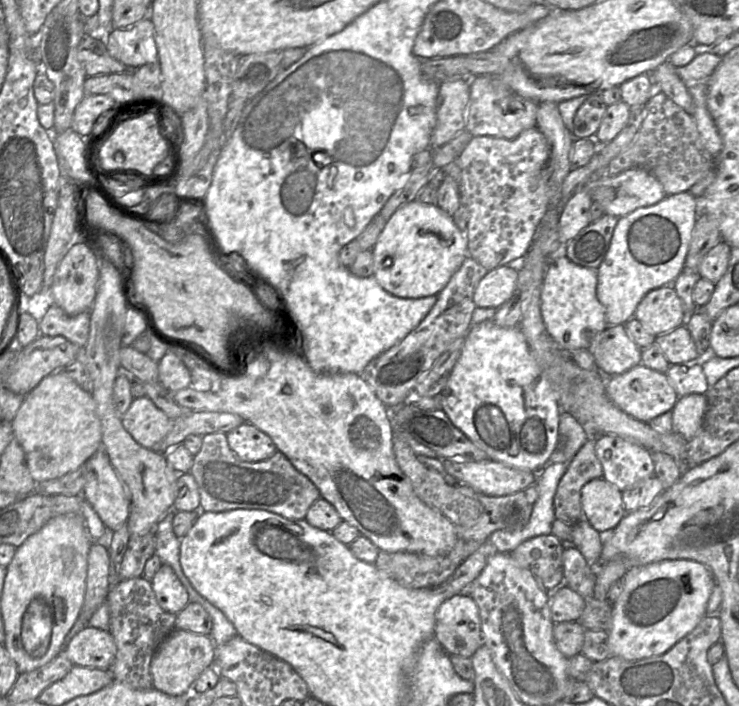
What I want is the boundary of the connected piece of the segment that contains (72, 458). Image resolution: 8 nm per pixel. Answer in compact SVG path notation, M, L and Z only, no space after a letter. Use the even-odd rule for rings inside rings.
M53 371L26 394L11 424L14 438L22 446L29 472L37 483L60 478L76 471L96 451L103 449L102 428L95 400L91 393L83 390L64 371Z

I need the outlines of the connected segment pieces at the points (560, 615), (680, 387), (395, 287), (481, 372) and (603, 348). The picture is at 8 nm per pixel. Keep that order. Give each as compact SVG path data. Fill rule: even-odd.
M562 584L549 599L551 619L554 623L578 621L586 604L586 598Z
M702 360L670 364L665 374L679 397L692 393L706 394L709 389Z
M416 199L390 217L372 254L373 277L384 290L401 298L437 295L469 256L466 234L459 230L452 216L436 204L423 204ZM388 257L392 264L385 267L383 262Z
M486 320L472 325L464 339L461 355L445 388L438 395L439 406L451 422L487 454L488 459L540 473L559 447L559 416L562 410L554 386L532 354L519 326L501 327L493 320Z
M608 325L592 339L587 348L595 359L597 369L604 376L613 376L641 364L642 349L630 337L624 325Z

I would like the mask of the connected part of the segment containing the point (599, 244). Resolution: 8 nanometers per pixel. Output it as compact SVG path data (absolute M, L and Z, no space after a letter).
M604 213L564 245L562 252L573 263L597 269L609 248L618 218Z

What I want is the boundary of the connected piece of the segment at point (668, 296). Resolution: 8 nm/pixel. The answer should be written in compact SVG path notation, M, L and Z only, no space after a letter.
M673 285L649 291L636 307L634 317L655 336L685 325L688 317Z

